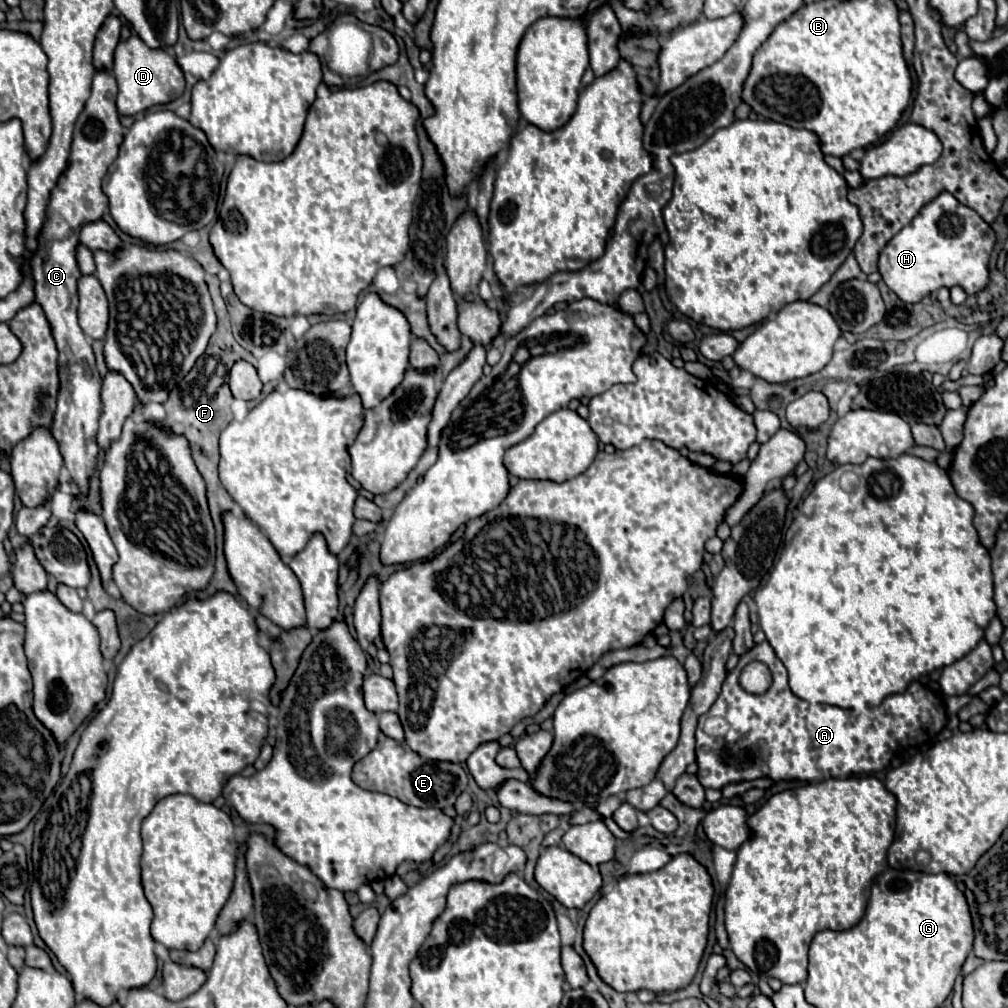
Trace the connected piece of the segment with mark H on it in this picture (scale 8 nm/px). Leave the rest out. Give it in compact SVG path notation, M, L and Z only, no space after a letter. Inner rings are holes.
M949 191L939 193L933 201L921 207L909 225L905 225L881 251L879 255L879 273L887 287L897 293L905 303L919 303L923 297L939 291L941 287L963 287L967 295L977 295L989 285L989 259L995 247L995 231L991 225L973 209L957 201Z

